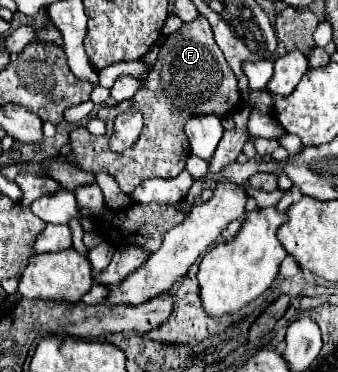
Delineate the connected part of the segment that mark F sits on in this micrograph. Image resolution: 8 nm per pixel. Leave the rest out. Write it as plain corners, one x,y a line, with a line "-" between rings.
197,16
193,22
183,24
181,30
165,38
159,58
145,80
143,88
135,92
135,98
121,102
117,106
101,106
97,118
101,118
107,128
113,126
117,114
135,106
143,112
145,128
141,138
125,152
117,154
109,150
109,136
91,136
87,128
75,128
71,132
71,164
85,172
107,172
111,174
125,194
131,194
137,184
147,178
177,178
185,168
189,156
189,140
183,132
185,120
199,112
217,112
227,116
241,106
241,94
237,90
237,78
229,68
223,52
213,40
213,30
205,16

